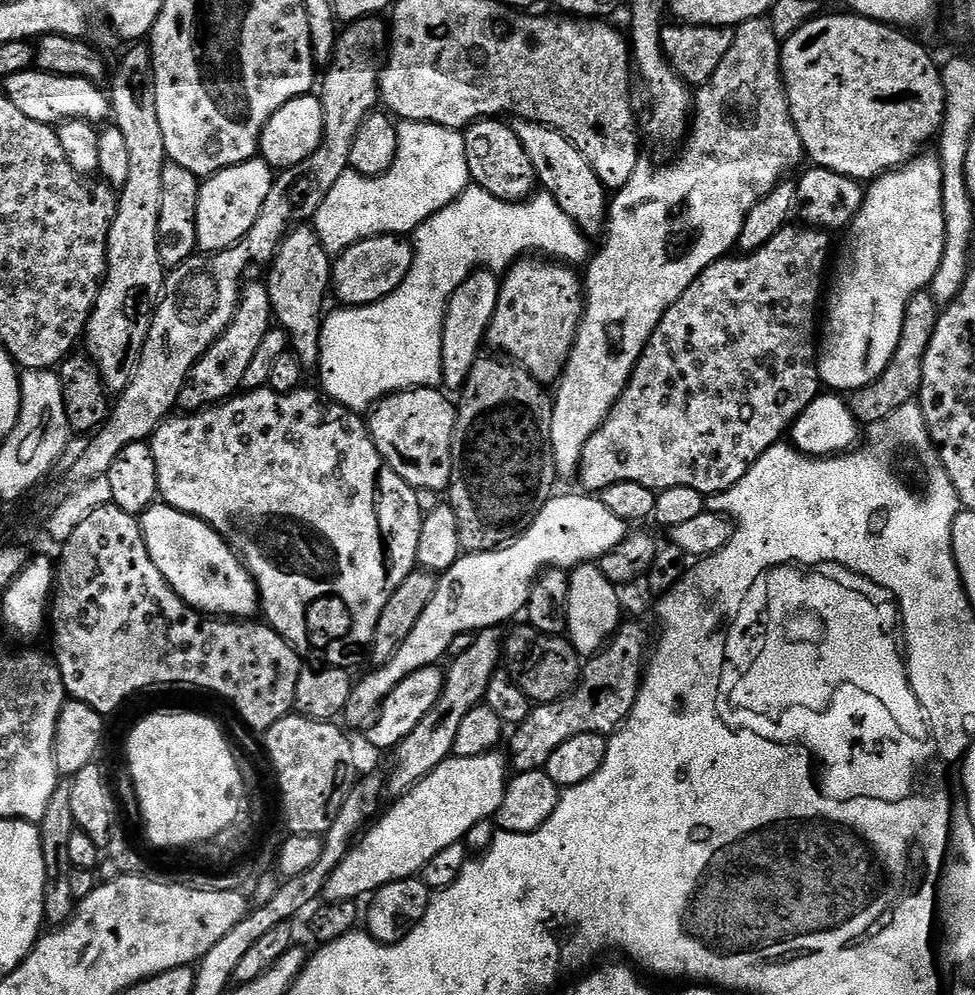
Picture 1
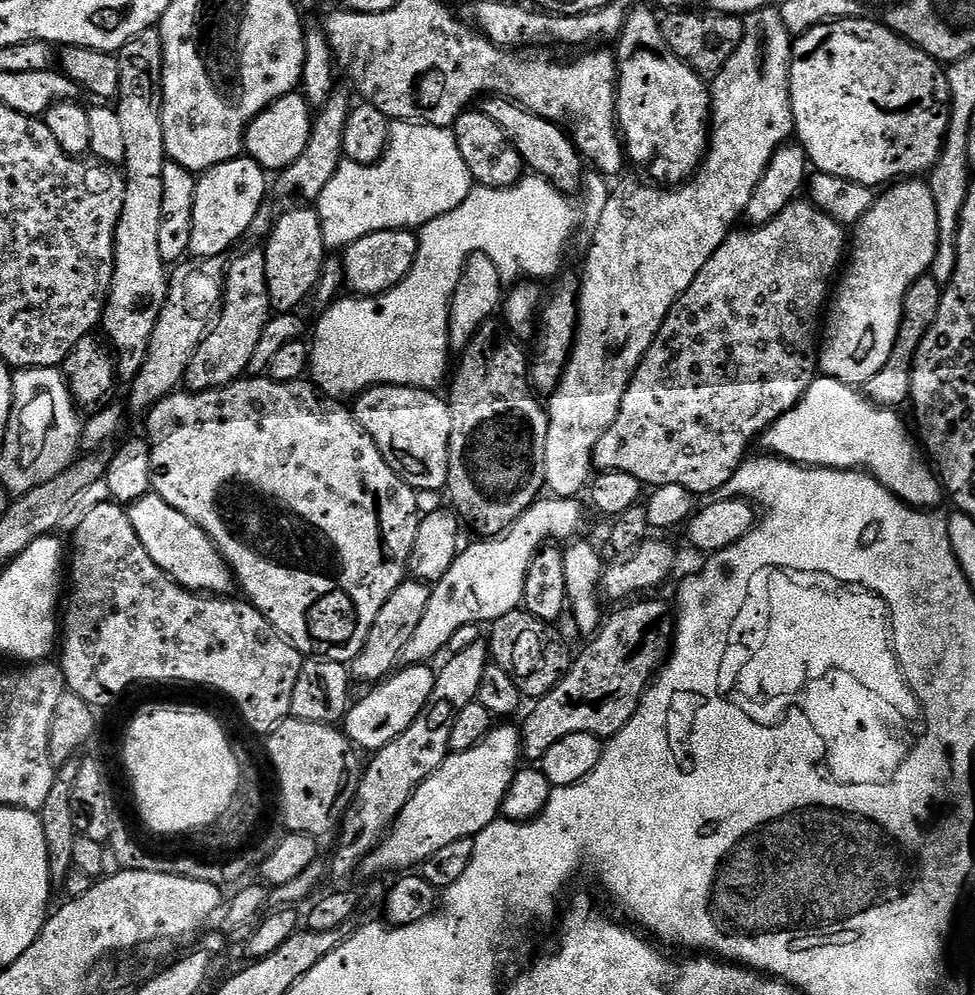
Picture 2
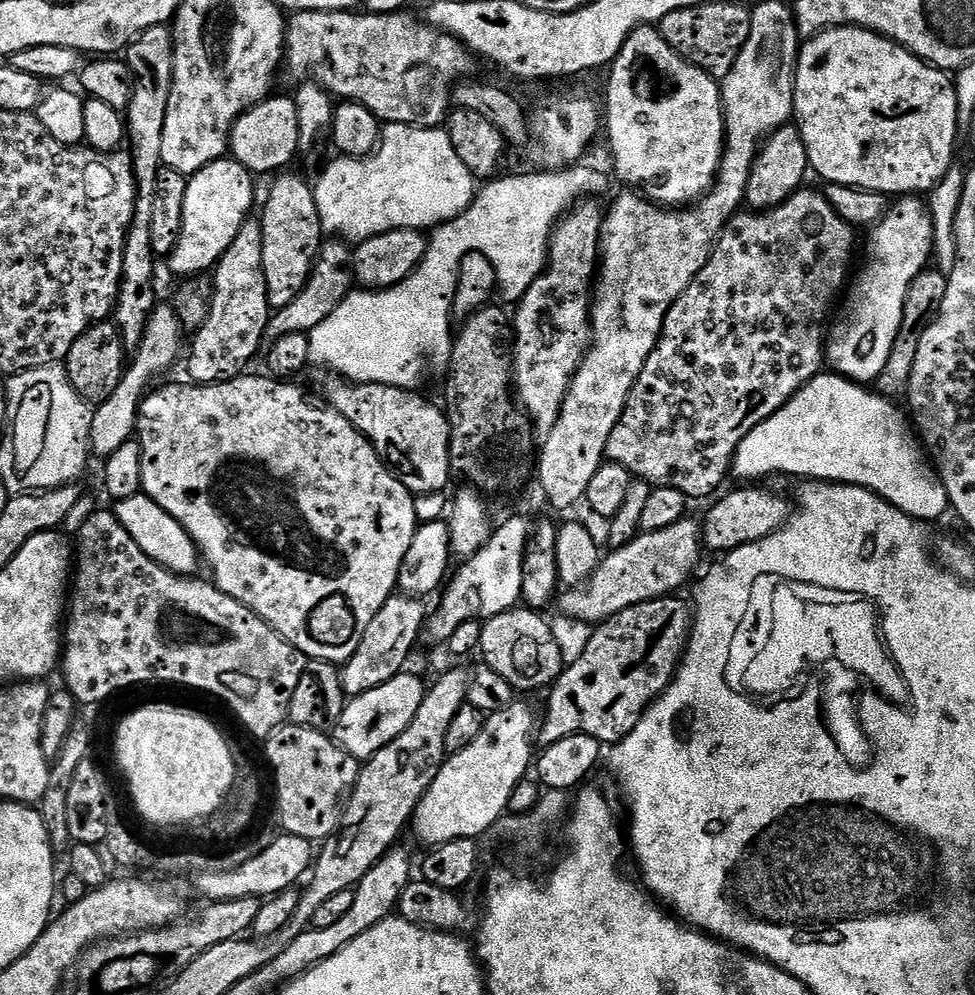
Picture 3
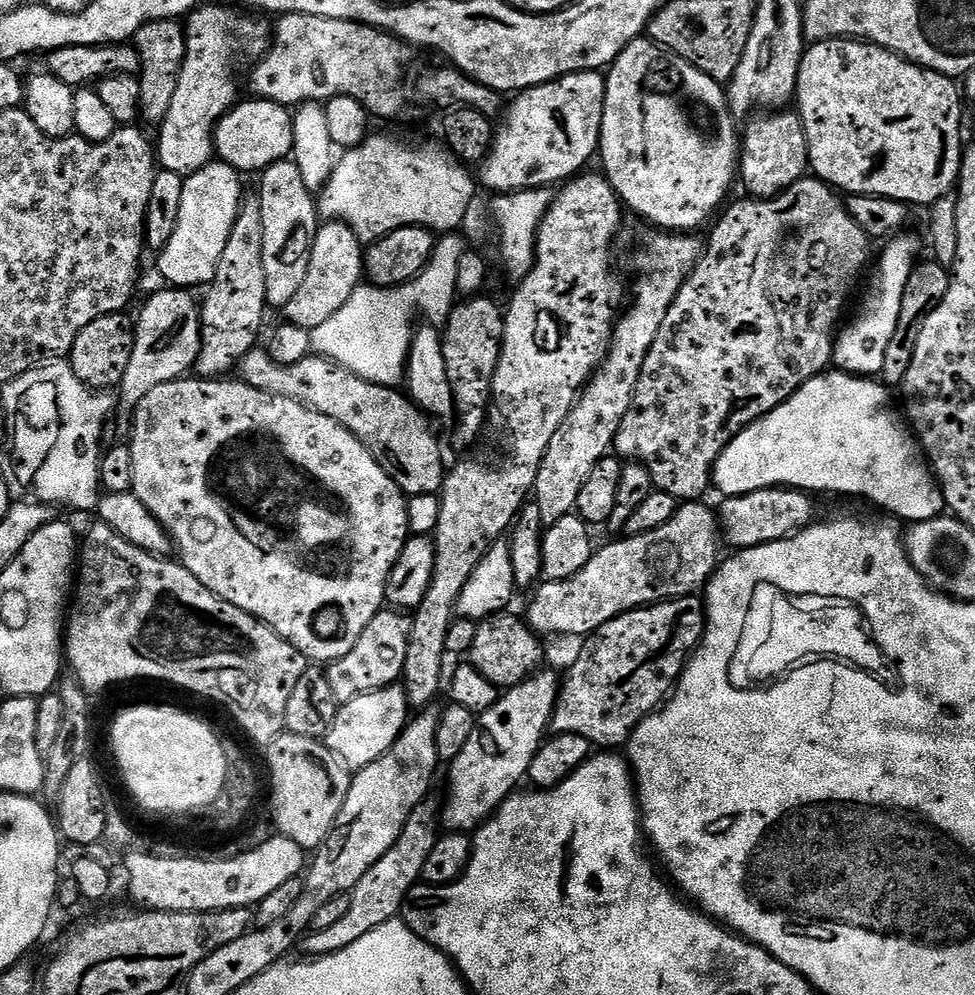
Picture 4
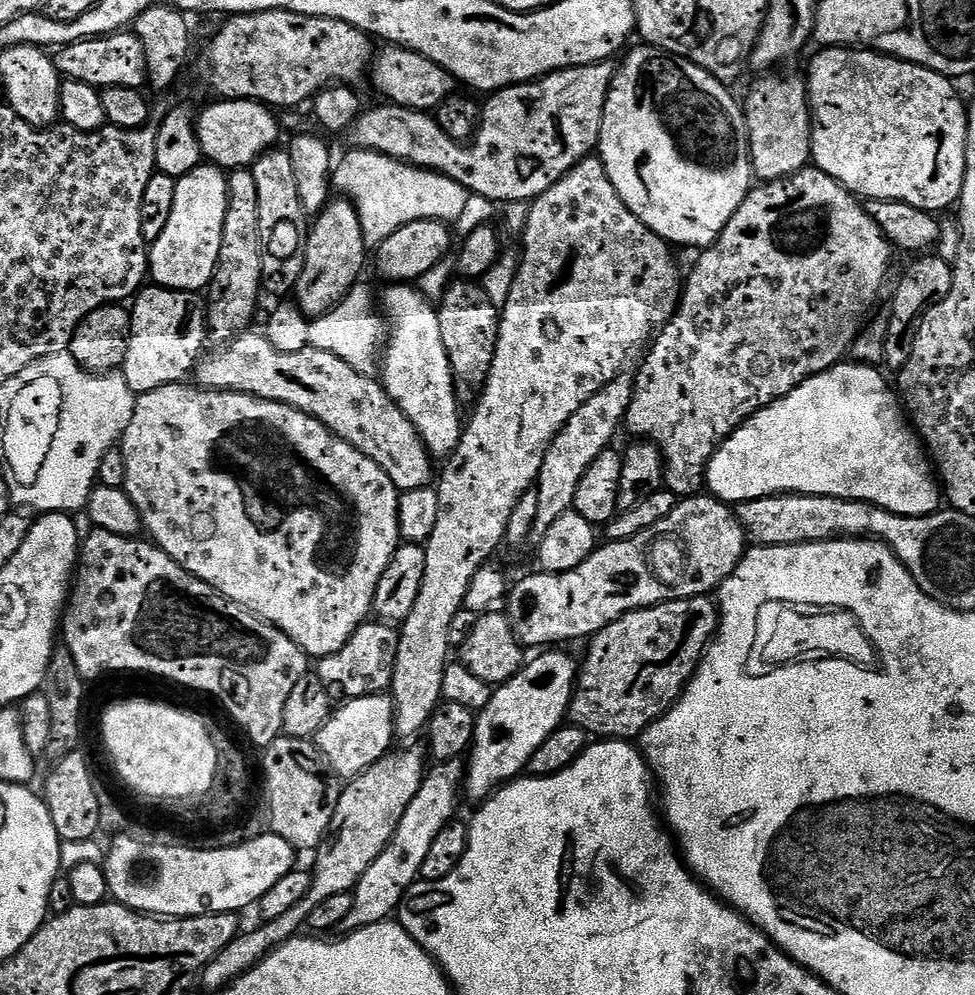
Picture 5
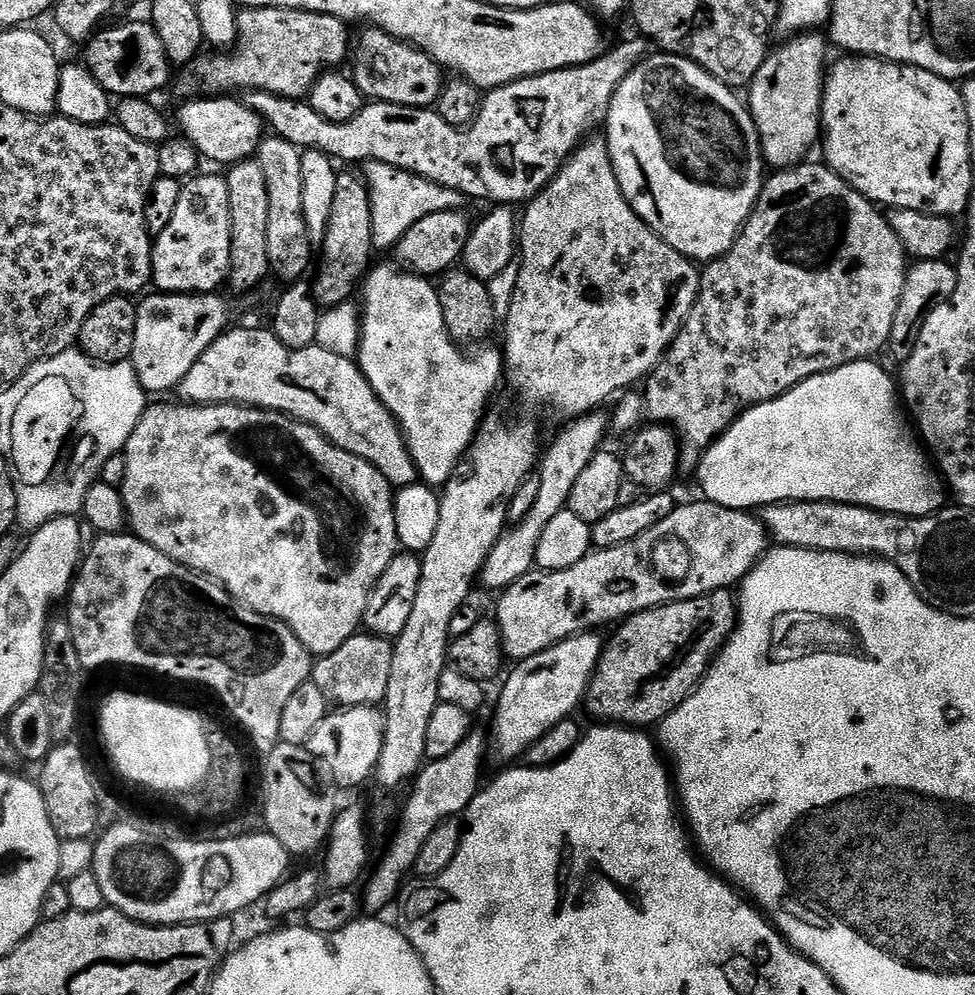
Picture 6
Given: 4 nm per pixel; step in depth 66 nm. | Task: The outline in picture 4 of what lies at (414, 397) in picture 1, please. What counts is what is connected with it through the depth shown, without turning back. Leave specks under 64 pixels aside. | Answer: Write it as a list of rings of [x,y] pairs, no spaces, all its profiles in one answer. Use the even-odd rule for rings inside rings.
[[[253,350],[247,352],[240,361],[238,376],[245,384],[272,394],[294,398],[305,404],[307,408],[318,410],[326,414],[326,418],[334,418],[334,422],[346,426],[346,430],[350,430],[350,434],[357,436],[366,446],[366,450],[374,454],[382,470],[386,470],[386,474],[394,478],[394,482],[404,492],[405,497],[436,494],[443,488],[446,464],[444,468],[444,456],[440,453],[440,440],[436,437],[435,430],[428,425],[429,417],[421,412],[403,391],[386,384],[375,384],[364,380],[349,368],[343,368],[340,364],[315,354],[302,358],[302,362],[294,362],[294,366],[282,366],[274,362],[274,358],[270,358],[266,350]]]

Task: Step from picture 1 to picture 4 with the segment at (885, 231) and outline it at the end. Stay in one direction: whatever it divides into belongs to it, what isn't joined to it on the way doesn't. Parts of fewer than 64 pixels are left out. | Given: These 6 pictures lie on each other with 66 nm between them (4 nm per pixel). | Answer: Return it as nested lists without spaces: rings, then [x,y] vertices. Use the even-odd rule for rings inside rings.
[[[897,234],[885,243],[888,245],[880,252],[880,261],[877,262],[876,273],[868,284],[868,293],[860,304],[860,313],[839,329],[838,339],[834,344],[834,364],[839,371],[872,378],[882,370],[886,346],[890,346],[890,338],[894,338],[894,329],[898,326],[902,294],[906,294],[906,282],[910,282],[910,274],[918,263],[916,255],[920,252],[919,238],[904,235]]]

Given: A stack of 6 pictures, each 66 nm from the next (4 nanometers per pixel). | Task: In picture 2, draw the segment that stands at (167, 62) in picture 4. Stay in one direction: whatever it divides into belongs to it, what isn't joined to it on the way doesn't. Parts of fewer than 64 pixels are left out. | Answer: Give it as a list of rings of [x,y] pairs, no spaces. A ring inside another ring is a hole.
[[[147,28],[142,30],[142,34],[130,38],[130,42],[120,48],[116,61],[120,94],[114,107],[126,141],[126,158],[122,165],[124,201],[116,227],[116,265],[112,288],[104,304],[102,329],[114,357],[117,377],[121,381],[131,382],[142,370],[148,343],[168,293],[166,265],[158,254],[158,222],[162,220],[162,170],[168,154],[162,130],[164,55],[159,31]]]

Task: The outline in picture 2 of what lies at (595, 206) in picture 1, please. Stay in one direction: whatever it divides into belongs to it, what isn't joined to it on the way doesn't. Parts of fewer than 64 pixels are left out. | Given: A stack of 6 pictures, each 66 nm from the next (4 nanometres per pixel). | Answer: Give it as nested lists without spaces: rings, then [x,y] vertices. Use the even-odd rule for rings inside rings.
[[[489,96],[483,101],[482,111],[486,118],[494,121],[494,126],[506,134],[506,138],[518,150],[518,154],[524,160],[525,165],[535,175],[550,181],[559,192],[565,194],[579,193],[582,188],[582,157],[576,151],[576,145],[572,143],[572,137],[559,123],[542,118],[530,110],[526,110],[520,104],[512,100],[506,100],[503,96]]]

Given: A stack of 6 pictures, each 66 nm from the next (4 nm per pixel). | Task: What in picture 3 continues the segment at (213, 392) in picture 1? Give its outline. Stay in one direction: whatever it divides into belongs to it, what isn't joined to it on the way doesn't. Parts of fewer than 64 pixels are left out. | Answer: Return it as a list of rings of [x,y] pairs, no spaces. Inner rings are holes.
[[[250,218],[247,222],[242,226],[242,230],[238,230],[238,238],[234,238],[234,242],[230,242],[230,246],[226,250],[226,254],[222,254],[222,258],[217,262],[214,269],[214,277],[216,276],[216,281],[211,281],[211,296],[210,303],[208,306],[208,317],[204,319],[204,325],[201,328],[195,329],[193,338],[190,340],[190,347],[186,352],[186,360],[188,356],[188,376],[187,379],[194,384],[220,384],[223,380],[232,380],[236,376],[241,375],[245,371],[244,368],[248,363],[251,362],[252,359],[256,356],[256,351],[259,348],[262,348],[264,344],[264,331],[266,330],[266,326],[268,325],[268,318],[270,315],[270,309],[268,306],[268,295],[266,294],[266,274],[262,270],[262,230],[260,229],[260,221],[256,218]]]

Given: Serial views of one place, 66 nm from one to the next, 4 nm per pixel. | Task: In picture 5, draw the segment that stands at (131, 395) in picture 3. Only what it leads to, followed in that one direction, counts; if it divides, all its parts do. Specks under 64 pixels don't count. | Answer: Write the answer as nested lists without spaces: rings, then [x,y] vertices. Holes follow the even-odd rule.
[[[148,286],[135,297],[131,305],[132,337],[130,350],[126,350],[126,362],[122,374],[134,393],[158,390],[158,386],[178,384],[189,379],[190,373],[202,359],[200,351],[204,348],[204,339],[209,339],[208,314],[205,301],[194,292],[175,292],[173,288]]]

